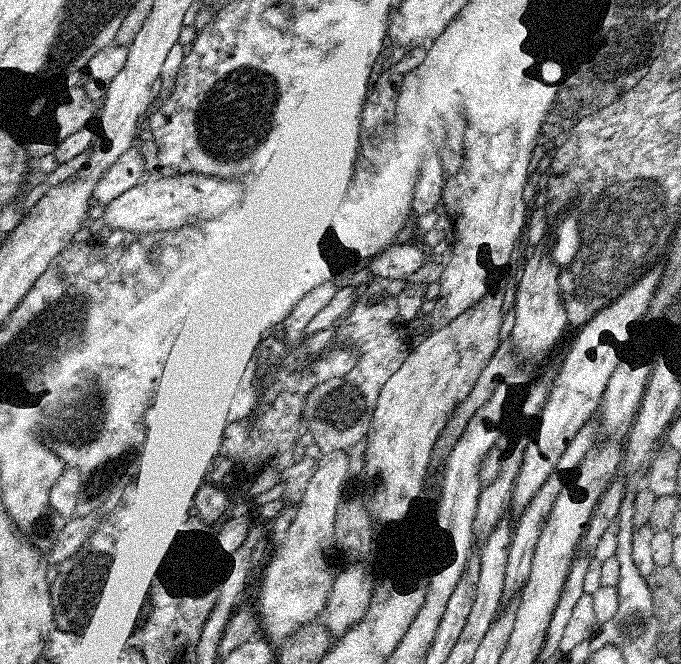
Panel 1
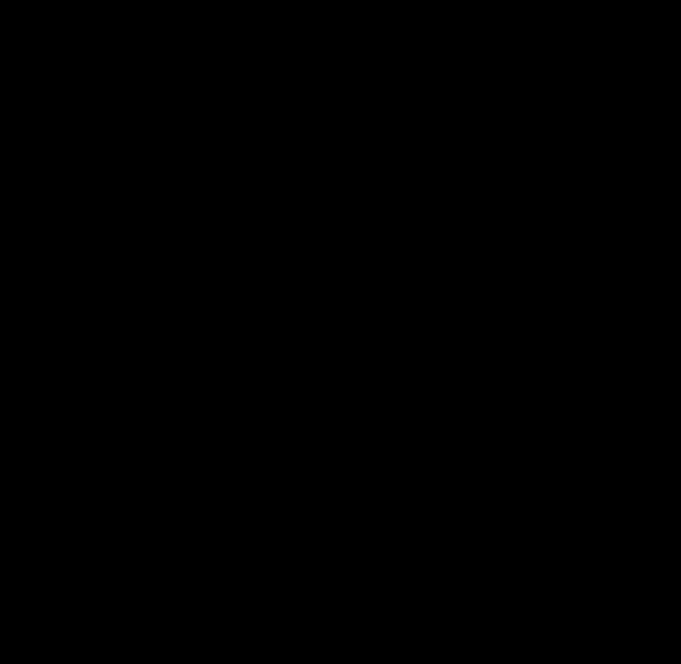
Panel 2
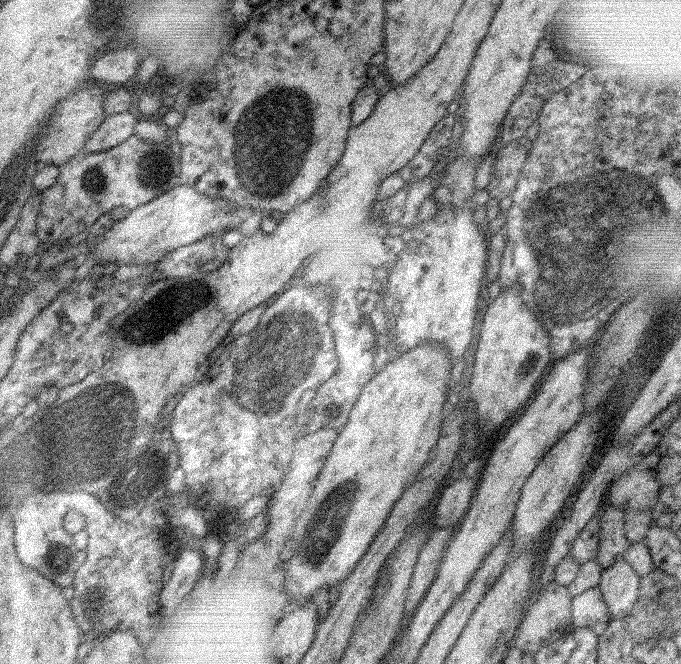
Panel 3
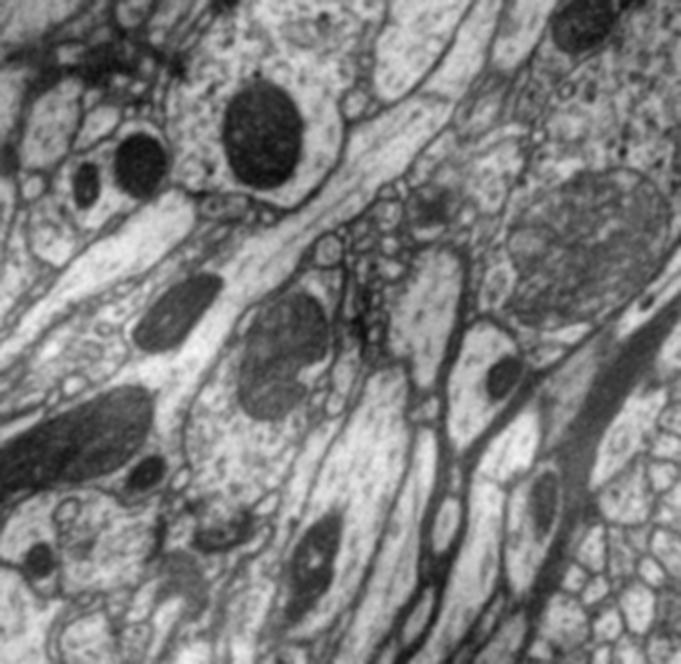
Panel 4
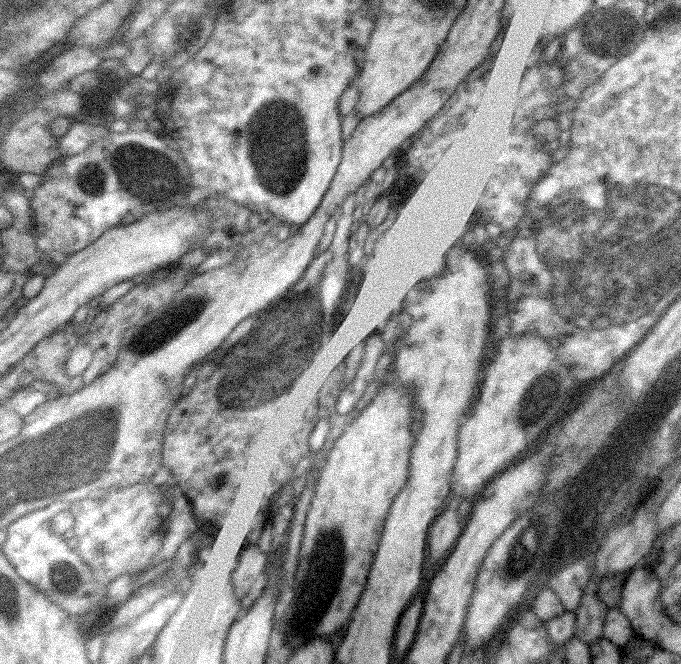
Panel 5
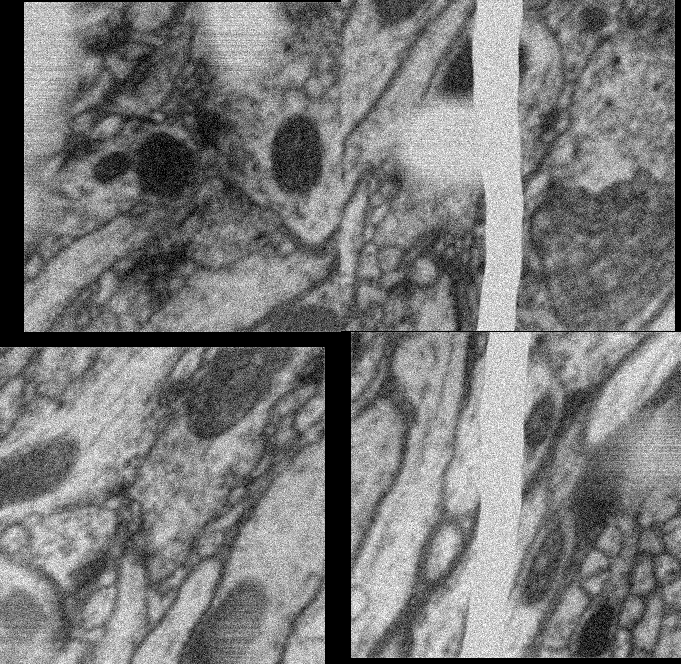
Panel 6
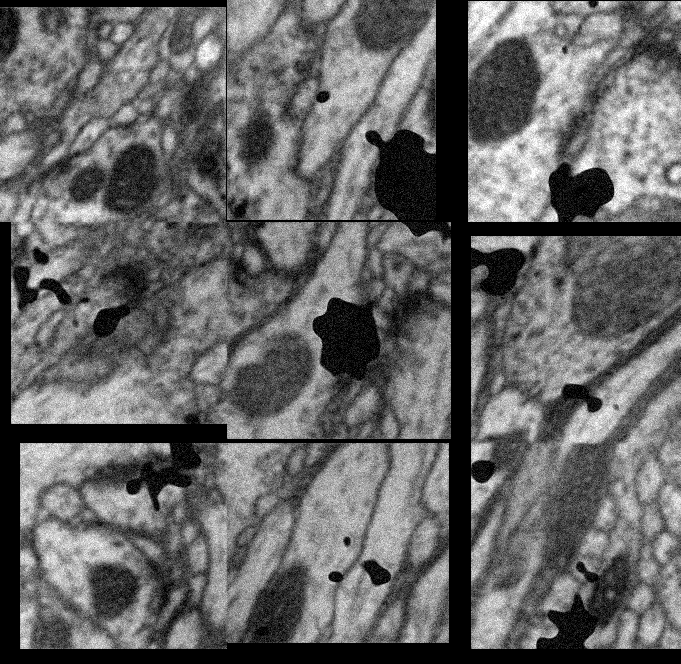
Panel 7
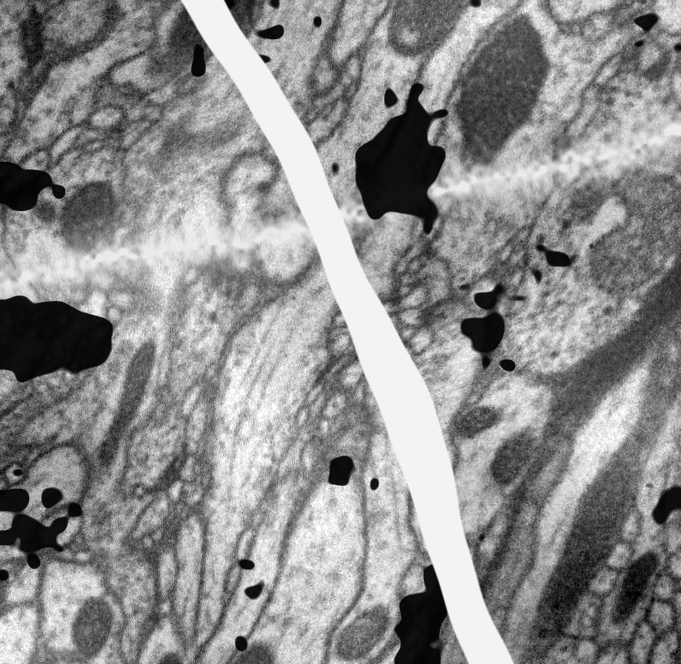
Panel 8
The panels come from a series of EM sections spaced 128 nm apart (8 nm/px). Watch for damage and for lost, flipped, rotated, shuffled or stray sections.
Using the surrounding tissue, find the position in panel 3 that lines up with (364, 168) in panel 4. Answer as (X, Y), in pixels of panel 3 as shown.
(370, 167)

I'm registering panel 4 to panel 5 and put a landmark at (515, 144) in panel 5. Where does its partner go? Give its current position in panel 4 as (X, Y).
(497, 144)

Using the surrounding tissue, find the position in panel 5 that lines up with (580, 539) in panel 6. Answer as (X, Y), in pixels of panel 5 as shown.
(542, 572)

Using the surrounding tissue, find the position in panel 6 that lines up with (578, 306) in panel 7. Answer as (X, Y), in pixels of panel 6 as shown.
(562, 291)

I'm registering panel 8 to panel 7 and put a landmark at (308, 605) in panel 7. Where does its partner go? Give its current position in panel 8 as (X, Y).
(286, 659)

